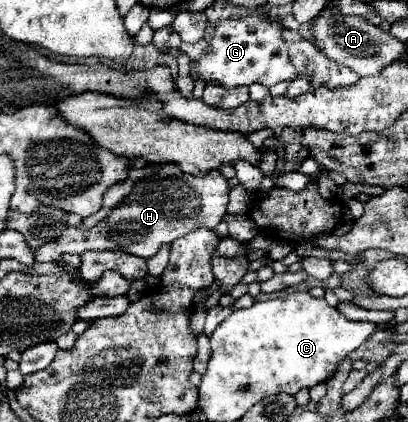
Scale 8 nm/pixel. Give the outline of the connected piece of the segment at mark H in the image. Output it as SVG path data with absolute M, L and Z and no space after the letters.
M174 164L148 166L154 168L156 174L134 182L132 192L120 206L110 212L110 216L106 216L90 230L74 226L66 228L58 242L52 242L34 252L36 262L56 262L64 252L82 254L86 250L122 250L134 256L150 258L158 252L160 246L172 244L178 236L184 236L194 228L204 226L214 230L218 226L218 222L226 214L230 192L228 182L220 174L220 170L210 170L202 176L192 176L182 172L180 166Z

